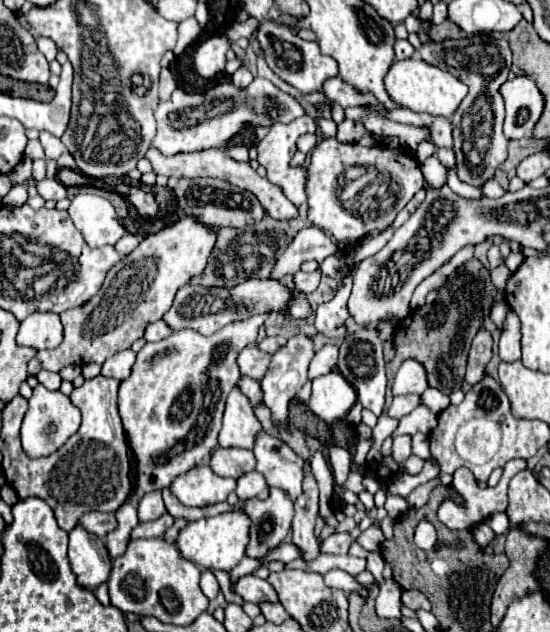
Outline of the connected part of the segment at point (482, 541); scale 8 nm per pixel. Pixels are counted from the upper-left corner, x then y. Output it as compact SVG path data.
M481 523L479 527L475 527L475 529L473 529L473 535L475 535L475 539L477 539L477 543L479 543L479 545L487 547L495 533L489 529L489 525L487 525L487 523Z

